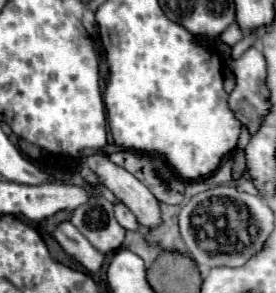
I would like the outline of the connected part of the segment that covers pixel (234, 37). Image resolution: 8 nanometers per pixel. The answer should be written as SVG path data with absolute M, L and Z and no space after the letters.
M234 23L234 25L230 25L218 39L214 39L214 41L224 41L224 43L228 43L230 47L232 45L236 45L240 39L242 39L242 35L244 35L244 31Z

